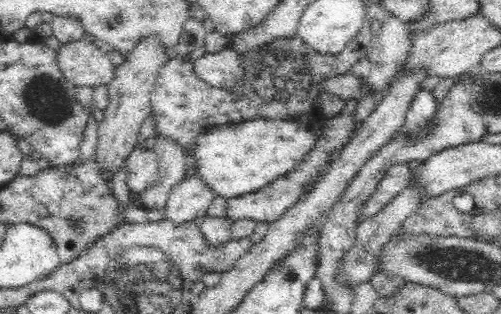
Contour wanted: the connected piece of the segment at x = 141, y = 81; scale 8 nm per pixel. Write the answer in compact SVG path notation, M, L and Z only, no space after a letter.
M158 34L142 38L125 56L122 64L115 67L115 79L107 84L109 103L103 120L98 125L98 140L95 161L102 171L113 172L136 148L137 136L142 122L150 114L150 96L161 68L170 60L167 48L158 39Z

